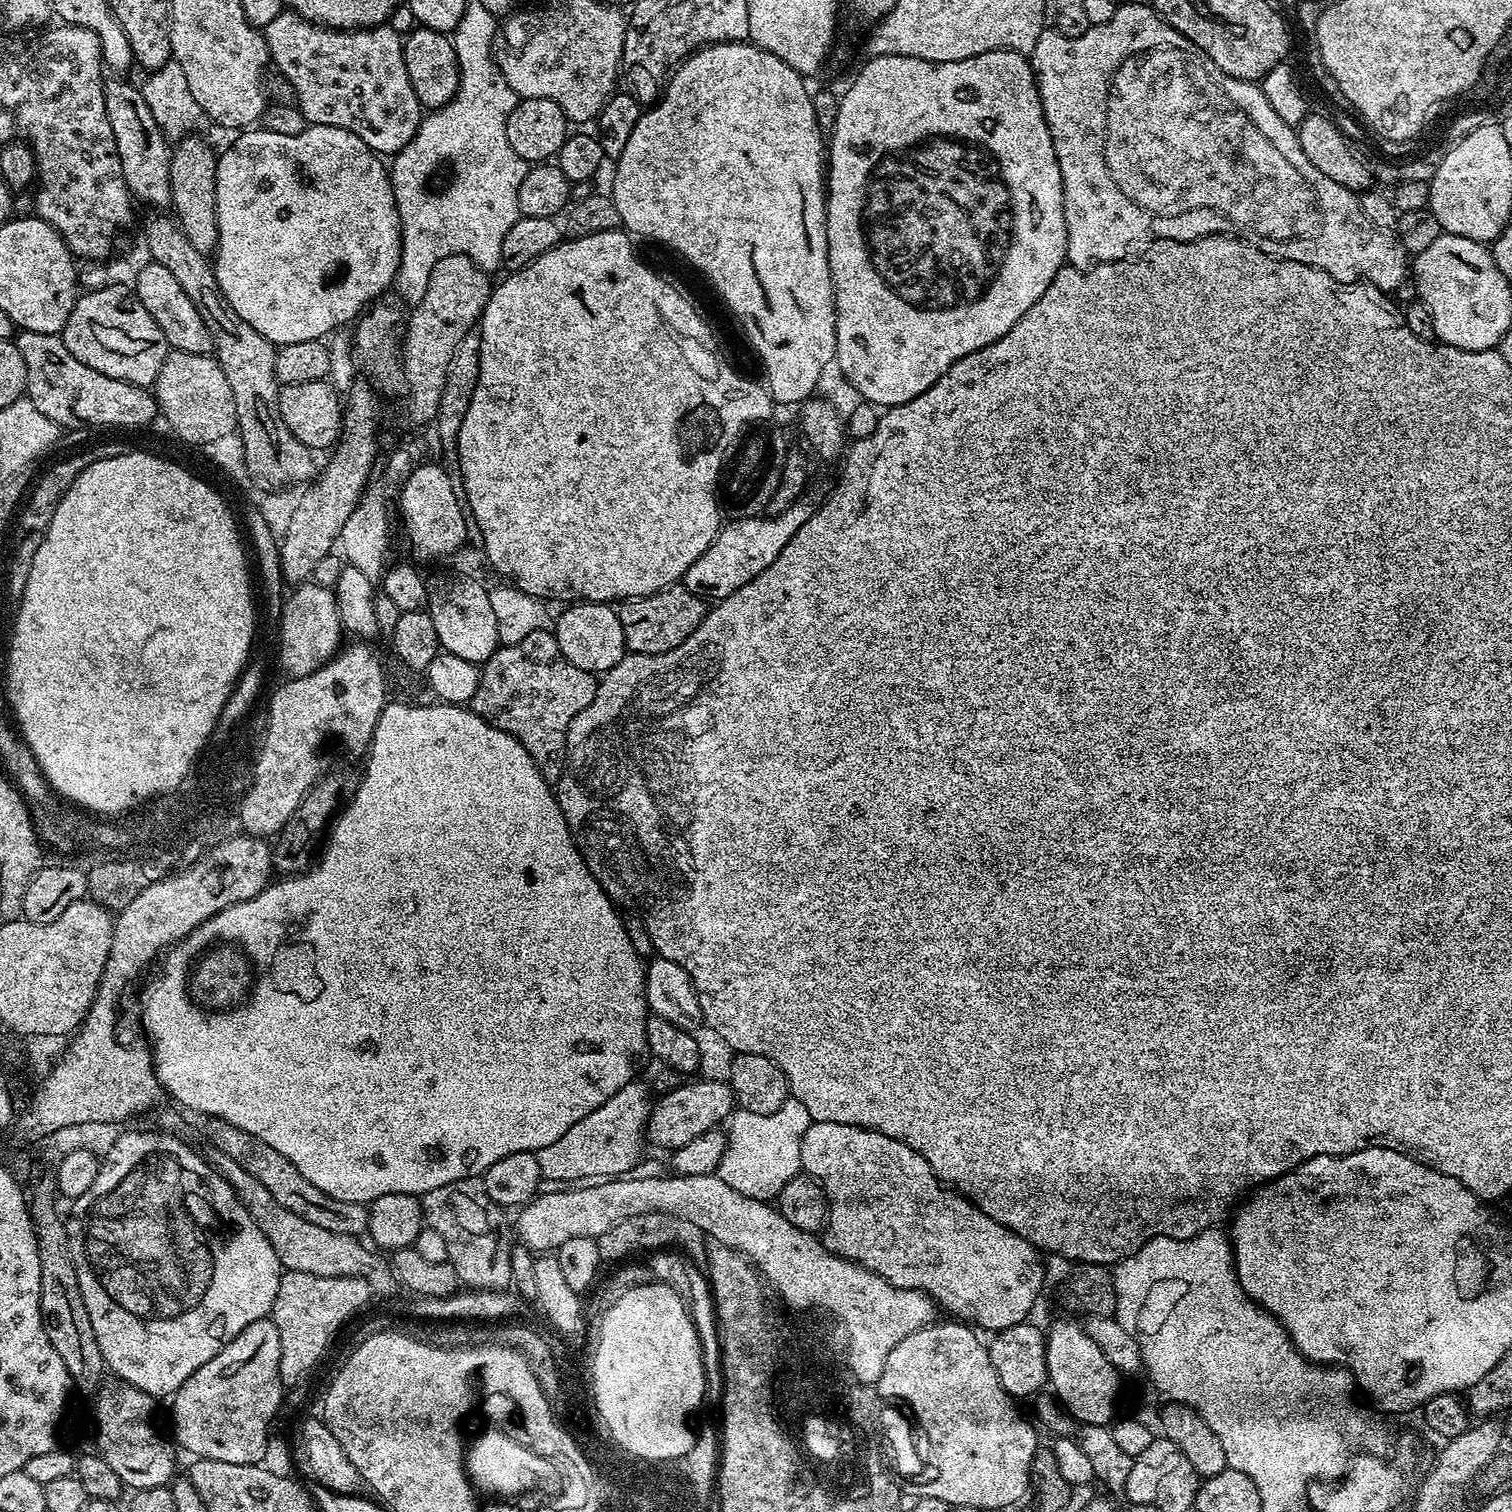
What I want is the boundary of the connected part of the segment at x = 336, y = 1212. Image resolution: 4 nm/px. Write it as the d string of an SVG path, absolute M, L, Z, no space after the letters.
M212 1118L207 1121L207 1124L209 1140L207 1143L222 1154L234 1158L234 1162L238 1162L238 1166L242 1166L250 1174L258 1178L266 1186L266 1190L273 1194L274 1200L279 1205L285 1206L292 1213L306 1218L307 1221L312 1222L314 1225L323 1226L326 1230L334 1230L335 1233L360 1236L367 1231L367 1205L340 1202L330 1198L329 1195L322 1193L322 1190L312 1183L306 1182L306 1178L299 1174L297 1168L290 1161L282 1158L282 1154L278 1154L278 1150L266 1146L261 1140L255 1140L250 1134L232 1127L226 1121Z

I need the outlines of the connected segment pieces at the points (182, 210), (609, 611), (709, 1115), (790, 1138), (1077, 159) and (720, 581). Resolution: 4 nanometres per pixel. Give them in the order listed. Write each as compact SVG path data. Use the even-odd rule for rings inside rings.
M189 134L172 148L170 186L171 211L182 234L198 253L211 257L218 246L218 210L216 209L217 149L212 149L200 134Z
M572 602L568 606L554 620L558 650L562 650L562 654L566 654L566 658L578 666L578 670L603 674L618 666L618 662L626 655L619 611L608 602Z
M697 1079L697 1084L685 1082L680 1088L670 1090L651 1105L646 1127L647 1139L660 1148L675 1150L693 1142L700 1134L719 1129L729 1119L734 1108L732 1089L725 1081Z
M795 1098L783 1102L782 1108L774 1114L754 1114L737 1107L726 1124L727 1144L715 1175L743 1196L765 1202L775 1201L784 1184L802 1172L802 1134L806 1134L812 1123L812 1115L806 1106Z
M1123 4L1116 9L1114 18L1105 24L1093 24L1082 34L1082 38L1066 38L1057 32L1046 30L1038 38L1034 50L1030 54L1032 72L1036 76L1038 94L1042 102L1042 110L1046 118L1046 126L1050 130L1050 138L1054 142L1054 154L1058 158L1058 166L1062 174L1062 190L1064 191L1064 213L1066 214L1066 230L1068 231L1068 259L1067 263L1074 268L1092 268L1095 264L1109 264L1115 260L1126 260L1141 246L1153 240L1197 240L1199 236L1215 236L1217 234L1231 234L1243 238L1248 243L1260 248L1260 240L1268 240L1268 244L1286 244L1292 236L1292 244L1298 244L1294 260L1321 268L1330 278L1338 278L1343 284L1363 282L1373 284L1389 294L1395 293L1395 288L1404 280L1404 275L1410 272L1410 254L1402 246L1400 237L1395 231L1379 228L1362 214L1360 196L1346 190L1346 186L1338 186L1334 178L1326 178L1322 170L1316 172L1316 184L1324 188L1324 216L1328 216L1328 224L1324 224L1324 236L1314 244L1307 243L1308 234L1316 230L1320 222L1320 194L1314 196L1314 184L1308 176L1296 174L1290 164L1276 152L1278 146L1268 138L1276 136L1276 132L1288 132L1293 125L1282 122L1278 114L1266 102L1266 94L1259 83L1250 80L1235 80L1218 70L1214 62L1208 59L1190 38L1178 34L1159 14L1155 8L1144 4Z
M801 498L777 516L741 515L740 520L732 520L729 524L727 521L714 542L710 542L708 549L692 563L690 570L686 570L682 581L683 588L708 602L726 599L730 594L734 594L734 590L746 586L746 582L758 578L758 574L762 574L762 570L766 570L766 566L770 566L770 562L774 562L778 554L782 554L782 546L786 546L786 542L790 542L790 538L798 534L801 526L812 517L813 511L814 504L811 504L808 498Z

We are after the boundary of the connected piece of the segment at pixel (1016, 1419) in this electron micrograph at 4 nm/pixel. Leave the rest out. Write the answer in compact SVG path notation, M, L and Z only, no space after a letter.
M940 1323L927 1324L922 1330L914 1330L914 1334L902 1338L900 1346L889 1356L883 1380L875 1383L876 1392L888 1402L899 1402L904 1406L909 1402L920 1402L920 1410L936 1412L936 1434L942 1440L948 1464L948 1474L941 1481L936 1480L936 1498L942 1498L942 1502L950 1506L978 1506L981 1510L1019 1505L1028 1495L1030 1462L1038 1447L1037 1429L1030 1420L1028 1425L1027 1418L1016 1409L1017 1401L1002 1390L985 1341L980 1341L967 1323Z

